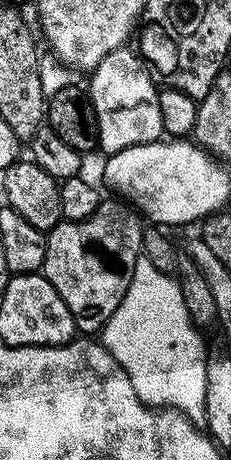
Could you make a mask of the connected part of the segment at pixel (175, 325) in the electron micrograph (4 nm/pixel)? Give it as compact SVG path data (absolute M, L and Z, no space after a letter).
M145 257L139 259L132 273L132 281L128 285L128 293L124 293L124 301L120 301L120 309L112 313L106 326L100 332L100 342L112 353L112 357L128 373L128 381L132 381L132 389L147 407L155 409L173 409L190 418L195 425L205 424L204 393L206 392L206 352L207 344L202 344L203 332L195 327L188 313L188 305L184 305L184 297L179 280L173 274L166 274L156 269L152 261Z

